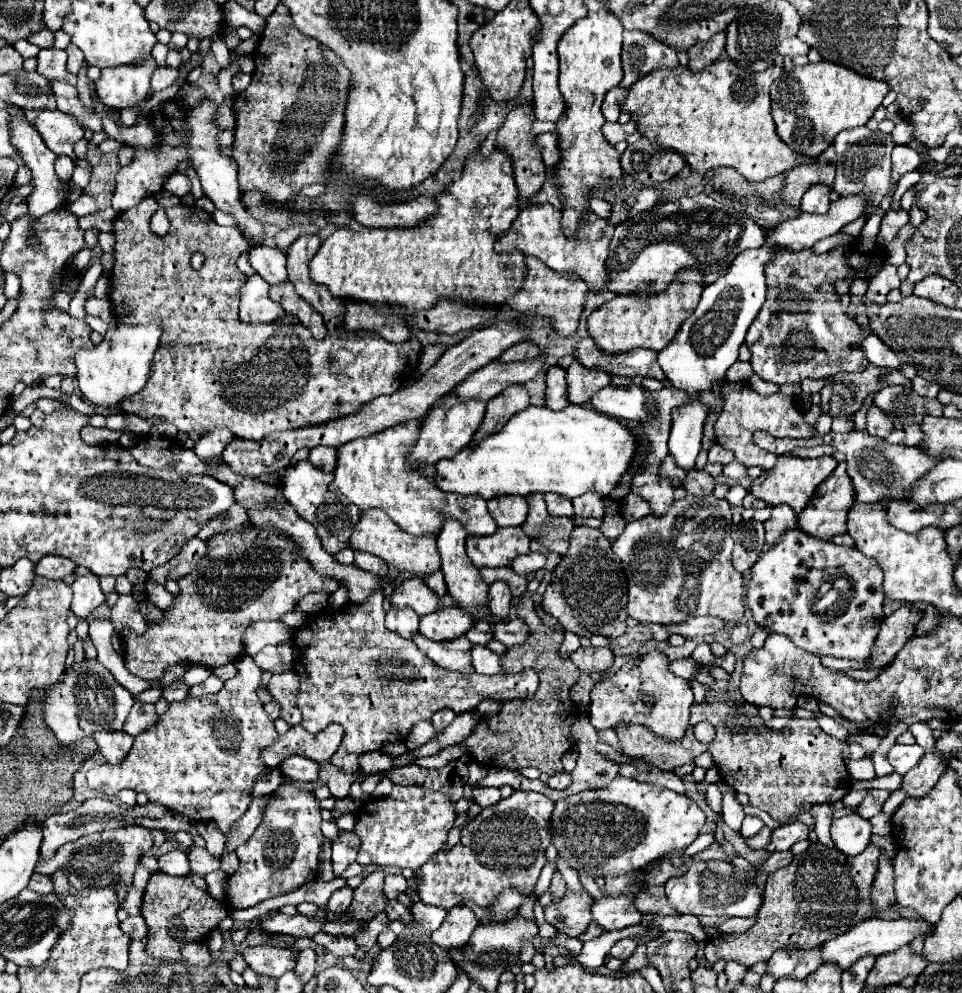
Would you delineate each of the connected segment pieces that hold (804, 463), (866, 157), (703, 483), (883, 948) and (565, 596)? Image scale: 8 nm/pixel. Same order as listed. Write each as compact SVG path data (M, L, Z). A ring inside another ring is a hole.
M780 455L776 465L770 471L766 471L758 479L754 479L750 493L756 499L762 499L764 503L768 503L772 507L786 503L798 515L808 505L808 499L812 499L812 495L816 493L816 487L836 469L836 465L838 465L838 461L830 455L824 455L824 457L818 457L818 459L800 459L800 457L794 457L794 455Z
M856 127L856 129L838 133L834 139L834 149L838 155L836 179L832 185L834 191L842 197L868 195L868 199L872 199L872 207L868 211L864 211L864 215L862 215L864 219L880 213L880 203L892 189L892 159L890 159L890 153L894 149L892 135L882 133L878 129L872 131L868 127Z
M692 469L692 471L688 471L688 475L686 475L684 487L688 489L688 493L690 493L690 495L706 497L706 495L712 495L712 493L714 493L716 479L714 479L710 473L706 473L706 471Z
M872 917L872 919L866 919L864 923L858 923L858 925L852 927L848 933L838 935L836 939L830 939L828 943L824 943L822 959L824 959L824 961L834 961L834 963L838 963L842 969L848 969L856 959L860 959L860 957L866 955L866 953L884 955L884 953L896 951L896 949L900 949L902 945L912 943L914 937L918 937L918 935L928 935L930 929L932 929L932 925L926 923L926 921L908 921L908 919L886 921L886 919Z
M574 527L570 535L570 549L558 563L554 579L544 593L544 611L558 619L566 631L576 635L604 635L618 637L626 633L626 603L628 581L620 559L612 553L610 541L594 527Z

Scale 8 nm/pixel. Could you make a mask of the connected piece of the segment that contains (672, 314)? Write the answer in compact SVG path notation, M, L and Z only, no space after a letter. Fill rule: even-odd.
M688 269L676 275L676 279L668 285L666 291L652 295L652 299L636 299L636 295L616 295L606 301L602 307L590 313L588 331L596 345L606 353L622 353L632 351L636 347L646 347L654 351L662 351L680 329L684 319L696 309L700 295L704 291L704 271Z

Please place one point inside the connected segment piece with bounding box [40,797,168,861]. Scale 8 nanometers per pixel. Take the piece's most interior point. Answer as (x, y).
(97, 814)

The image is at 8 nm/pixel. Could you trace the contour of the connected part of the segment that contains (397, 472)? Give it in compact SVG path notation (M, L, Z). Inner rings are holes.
M410 419L384 431L378 431L370 437L352 439L344 443L344 447L338 447L334 481L330 483L330 489L340 491L354 505L358 505L360 511L380 507L388 513L388 517L392 517L396 525L400 525L406 533L412 535L436 535L442 527L442 515L458 519L464 525L464 529L472 535L492 535L498 529L498 525L490 517L486 501L476 495L444 493L436 487L434 479L418 479L418 475L414 475L416 471L404 465L404 461L408 461L408 453L398 451L398 433L418 433L418 421Z

